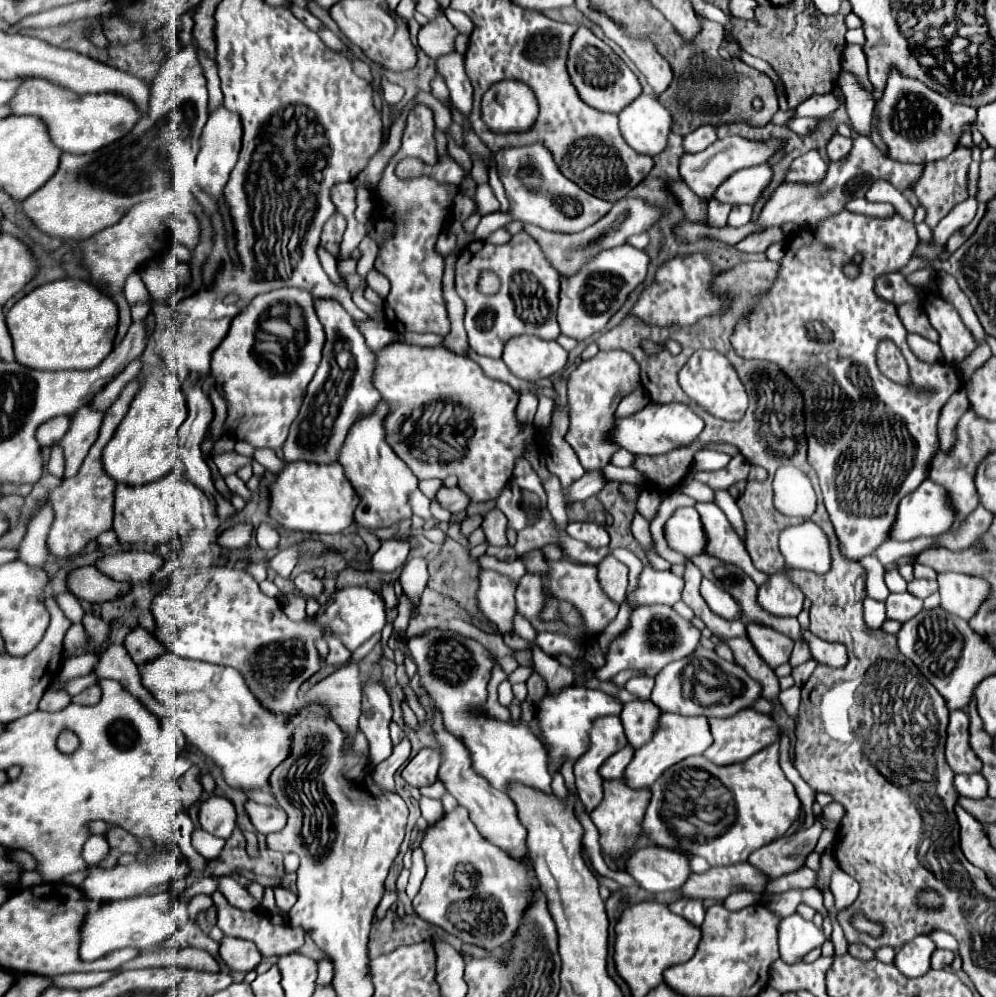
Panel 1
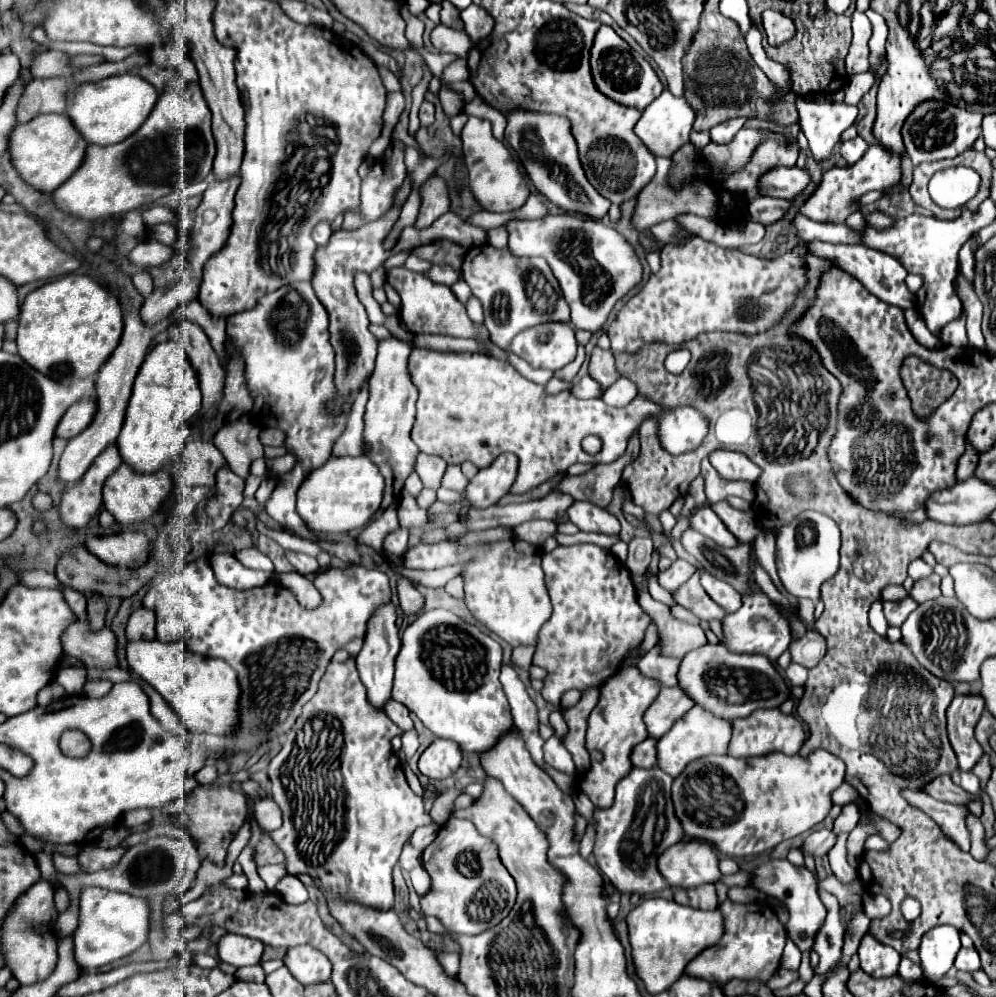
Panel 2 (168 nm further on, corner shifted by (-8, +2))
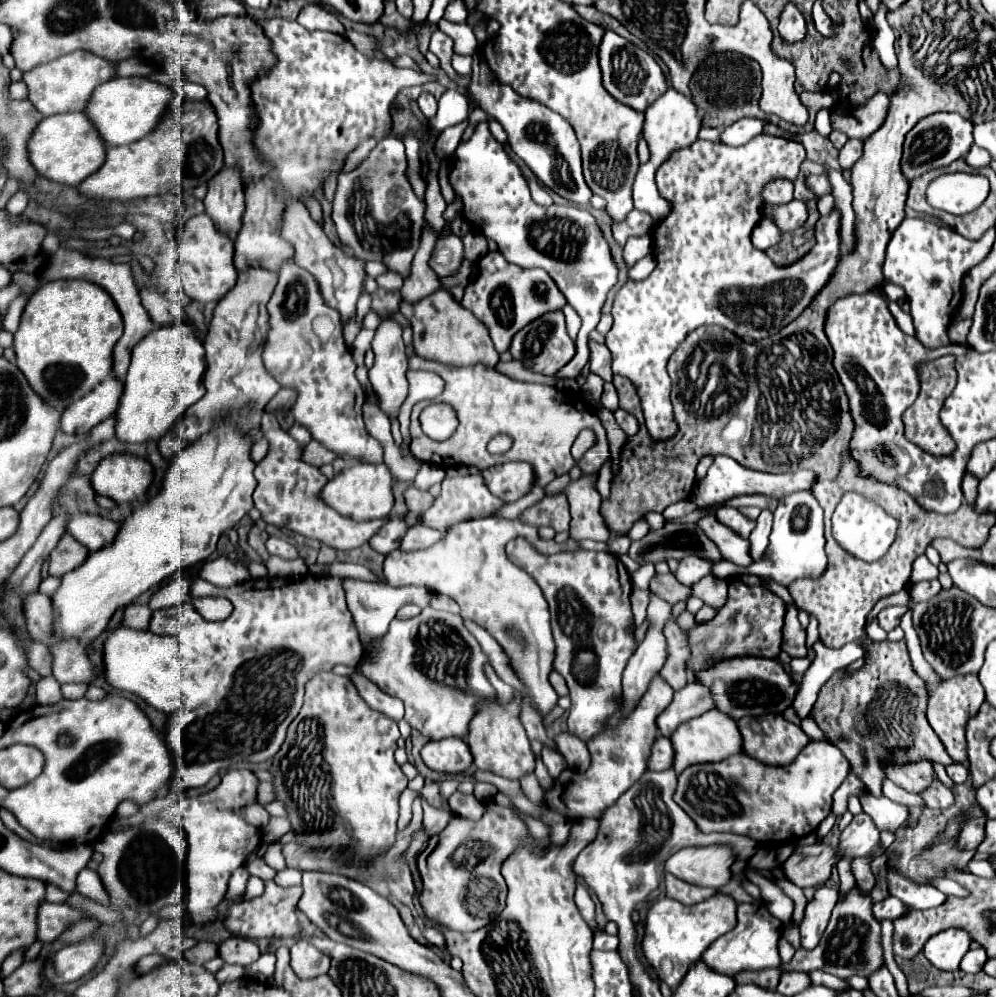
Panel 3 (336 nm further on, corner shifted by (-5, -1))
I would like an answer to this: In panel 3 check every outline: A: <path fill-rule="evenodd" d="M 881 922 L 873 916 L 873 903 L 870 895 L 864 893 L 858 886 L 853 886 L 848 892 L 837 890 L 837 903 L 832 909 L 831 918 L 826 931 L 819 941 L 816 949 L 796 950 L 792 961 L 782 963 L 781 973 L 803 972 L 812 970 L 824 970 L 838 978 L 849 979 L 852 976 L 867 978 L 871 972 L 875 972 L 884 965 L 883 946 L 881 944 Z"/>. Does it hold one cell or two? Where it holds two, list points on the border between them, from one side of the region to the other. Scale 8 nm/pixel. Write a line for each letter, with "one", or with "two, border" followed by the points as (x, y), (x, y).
A: one

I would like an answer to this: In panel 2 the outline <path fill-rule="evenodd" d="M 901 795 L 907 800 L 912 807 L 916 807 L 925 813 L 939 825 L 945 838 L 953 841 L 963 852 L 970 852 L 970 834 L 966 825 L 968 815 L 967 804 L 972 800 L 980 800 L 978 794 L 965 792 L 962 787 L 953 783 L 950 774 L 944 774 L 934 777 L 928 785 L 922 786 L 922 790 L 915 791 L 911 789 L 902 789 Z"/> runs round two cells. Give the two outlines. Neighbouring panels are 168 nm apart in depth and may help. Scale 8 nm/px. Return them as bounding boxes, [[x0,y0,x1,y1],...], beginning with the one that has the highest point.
[[922,774,980,806],[901,789,970,852]]

